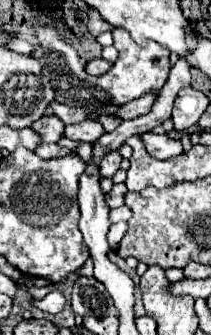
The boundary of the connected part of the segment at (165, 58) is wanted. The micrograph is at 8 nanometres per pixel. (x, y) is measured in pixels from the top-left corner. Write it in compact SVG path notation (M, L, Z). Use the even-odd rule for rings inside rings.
M114 28L112 34L114 34L114 46L116 50L120 50L120 68L112 68L106 74L86 78L88 84L68 84L66 88L62 88L60 86L62 82L56 82L56 88L54 88L56 102L98 110L106 104L126 104L150 90L160 90L164 86L170 70L170 52L156 42L150 42L150 48L142 48L122 28Z

